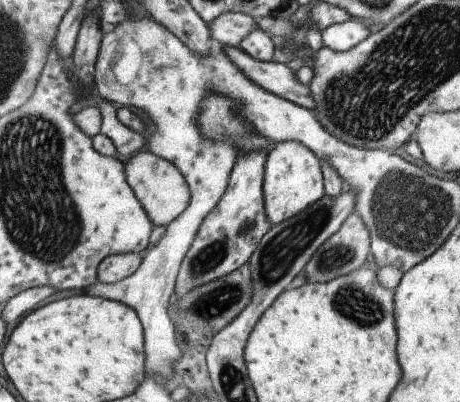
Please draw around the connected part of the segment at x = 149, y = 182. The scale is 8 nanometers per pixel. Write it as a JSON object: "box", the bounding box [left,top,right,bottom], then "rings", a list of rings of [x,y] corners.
{"box":[124,149,189,226],"rings":[[[144,149],[131,155],[124,165],[126,183],[153,225],[167,226],[189,204],[189,189],[179,169],[168,160]]]}

